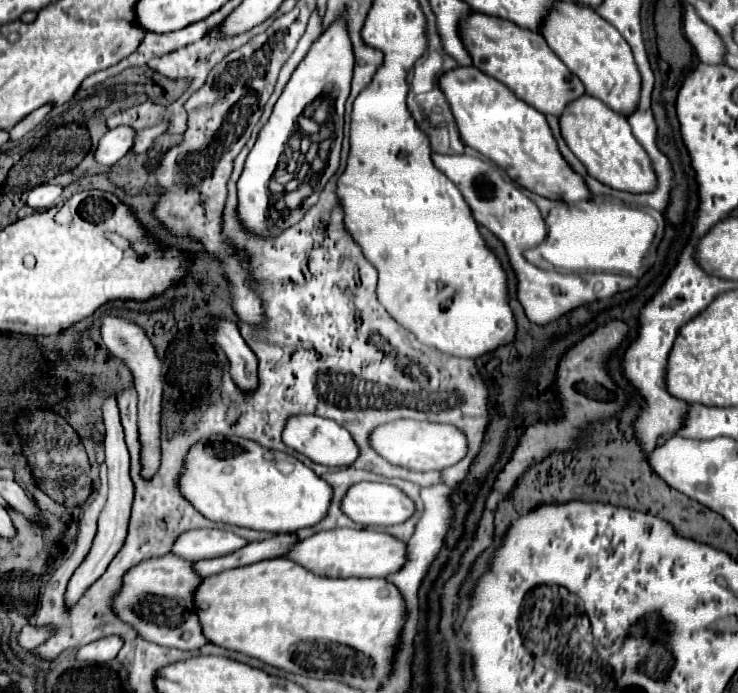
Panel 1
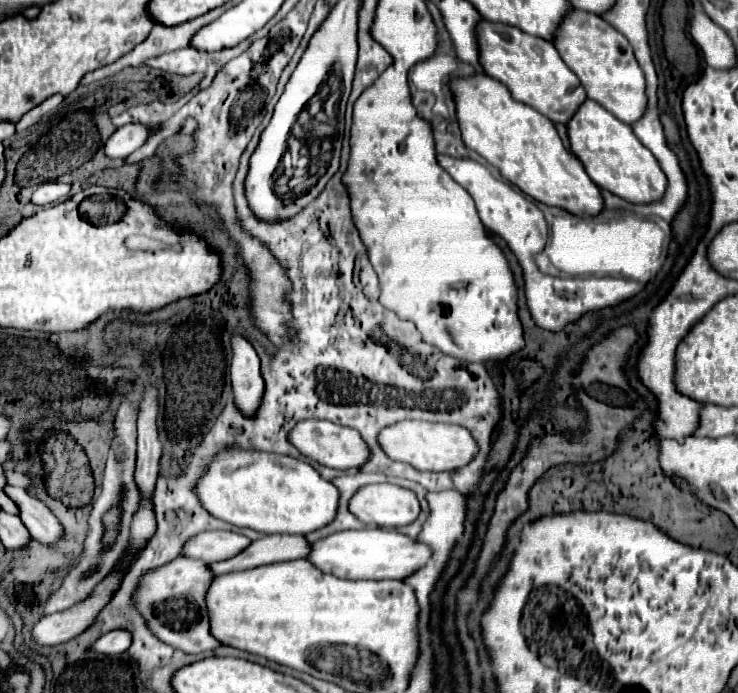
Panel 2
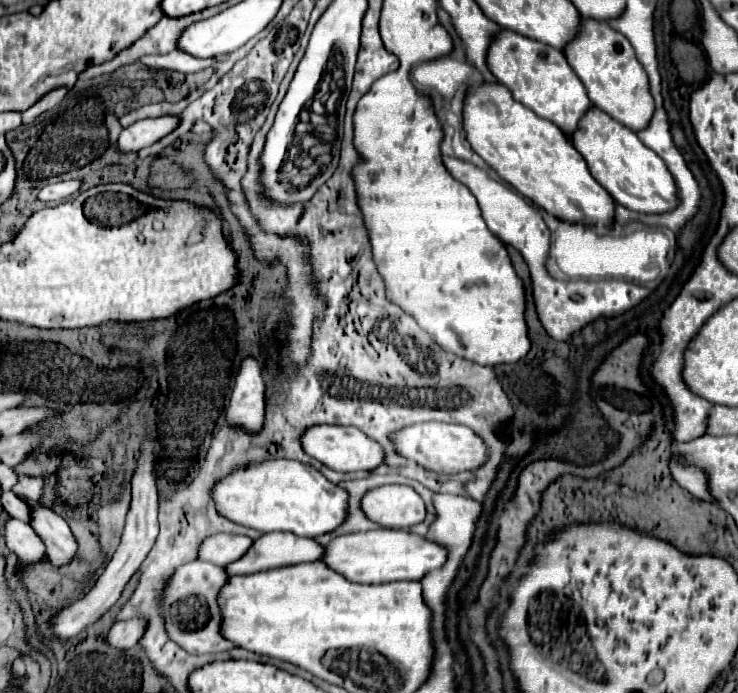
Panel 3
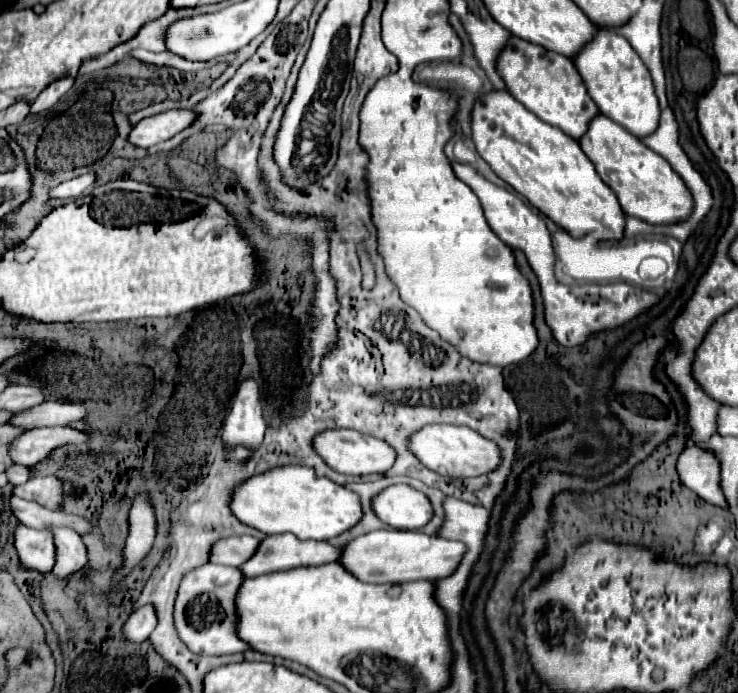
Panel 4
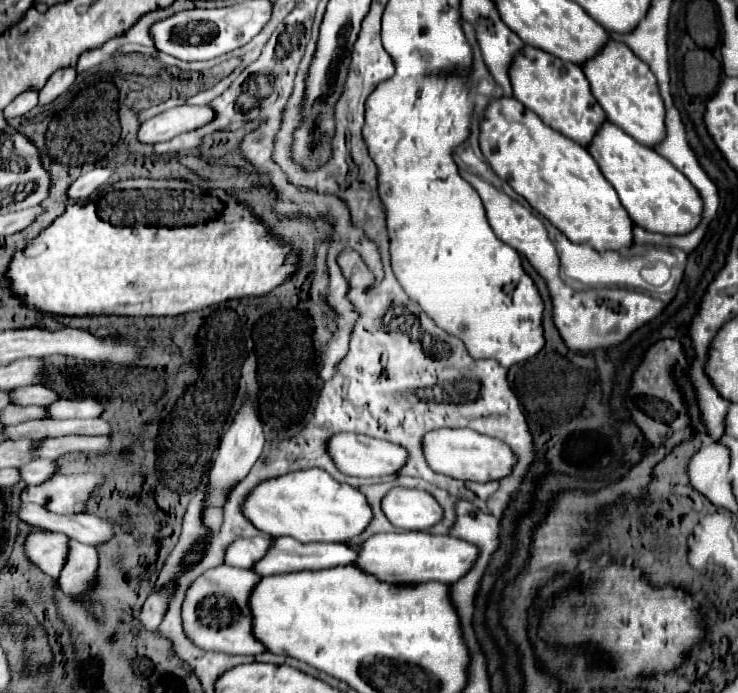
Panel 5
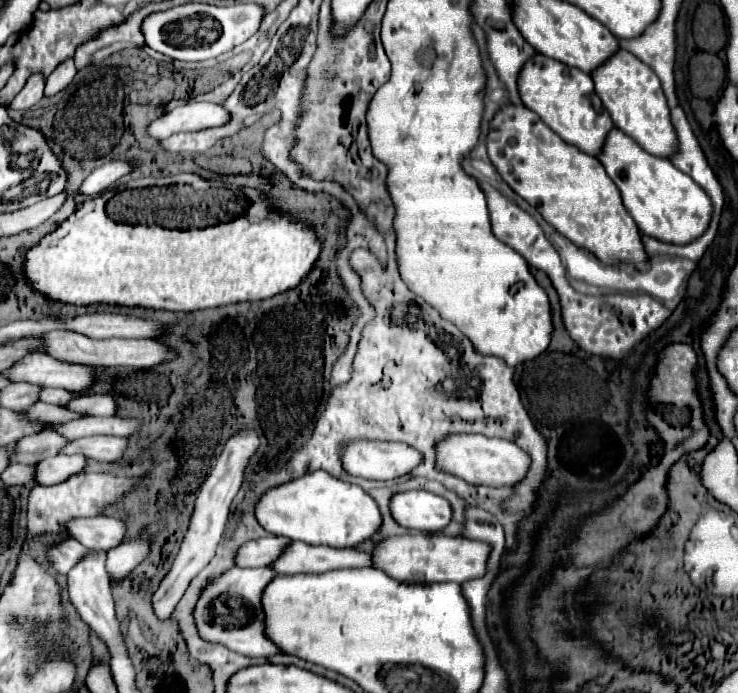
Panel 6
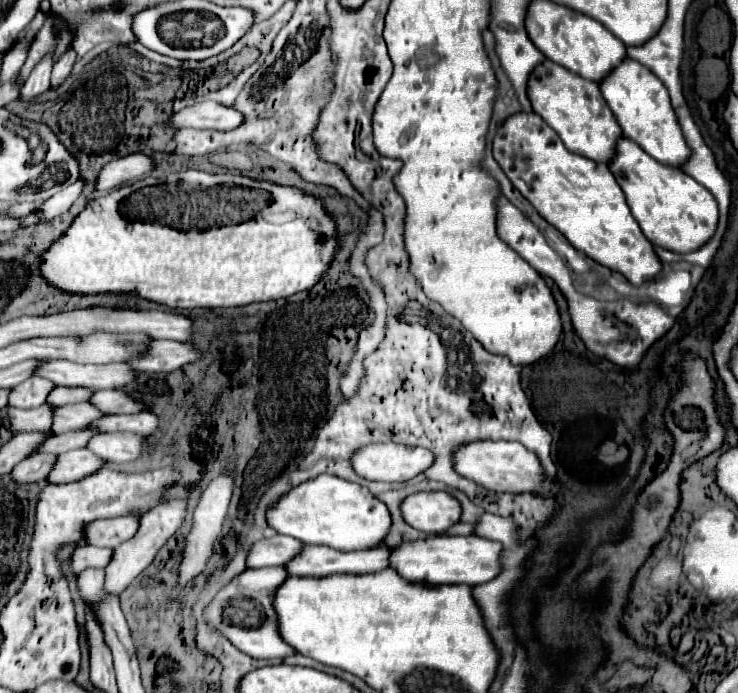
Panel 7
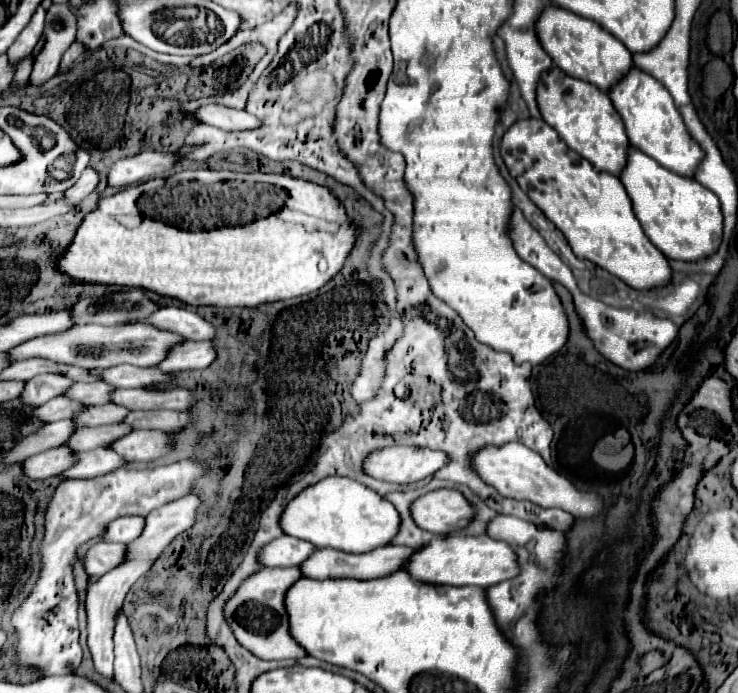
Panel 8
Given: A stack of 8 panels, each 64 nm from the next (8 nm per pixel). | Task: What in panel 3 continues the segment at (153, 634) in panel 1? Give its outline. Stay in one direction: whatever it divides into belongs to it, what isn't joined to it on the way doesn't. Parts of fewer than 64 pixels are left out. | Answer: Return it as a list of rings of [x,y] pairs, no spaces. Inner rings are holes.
[[[192,560],[176,568],[176,572],[172,572],[172,576],[168,578],[168,584],[164,586],[164,600],[160,602],[160,610],[164,612],[164,628],[170,640],[174,640],[186,652],[208,654],[208,652],[226,652],[234,648],[232,642],[228,642],[220,634],[222,616],[216,604],[218,590],[224,586],[226,580],[228,574],[224,572],[224,568],[200,560]]]

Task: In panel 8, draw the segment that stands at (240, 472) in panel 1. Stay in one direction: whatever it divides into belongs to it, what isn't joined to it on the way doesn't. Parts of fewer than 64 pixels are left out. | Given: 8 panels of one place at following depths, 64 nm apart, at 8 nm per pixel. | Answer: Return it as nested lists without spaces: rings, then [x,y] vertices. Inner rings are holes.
[[[328,476],[304,488],[280,514],[280,528],[284,534],[306,540],[318,548],[336,548],[342,552],[370,552],[378,546],[386,546],[396,536],[398,526],[400,516],[388,500],[364,484],[342,476]]]

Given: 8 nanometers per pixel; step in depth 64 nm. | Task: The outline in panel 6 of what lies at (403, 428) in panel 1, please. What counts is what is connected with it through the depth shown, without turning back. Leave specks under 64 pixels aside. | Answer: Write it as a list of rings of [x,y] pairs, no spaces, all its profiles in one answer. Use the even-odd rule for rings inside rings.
[[[452,434],[436,442],[436,468],[470,484],[512,486],[526,476],[528,466],[530,456],[508,440],[486,438],[482,434]]]

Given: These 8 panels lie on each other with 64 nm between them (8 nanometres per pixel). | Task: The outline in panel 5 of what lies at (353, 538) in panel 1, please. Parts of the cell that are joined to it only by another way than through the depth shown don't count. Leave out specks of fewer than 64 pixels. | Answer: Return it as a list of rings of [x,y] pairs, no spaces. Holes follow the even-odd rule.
[[[384,532],[370,536],[356,552],[356,568],[392,584],[418,584],[418,582],[444,582],[460,580],[474,564],[478,548],[470,542],[452,536],[432,536],[426,532]]]

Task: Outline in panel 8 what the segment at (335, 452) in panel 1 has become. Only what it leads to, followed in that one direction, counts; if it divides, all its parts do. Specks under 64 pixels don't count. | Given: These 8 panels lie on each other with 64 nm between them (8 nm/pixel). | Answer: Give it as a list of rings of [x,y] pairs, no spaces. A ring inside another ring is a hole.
[[[388,446],[370,452],[364,458],[362,468],[364,474],[376,480],[394,484],[412,484],[430,478],[444,464],[448,464],[448,456],[440,450],[414,448],[414,446]]]

